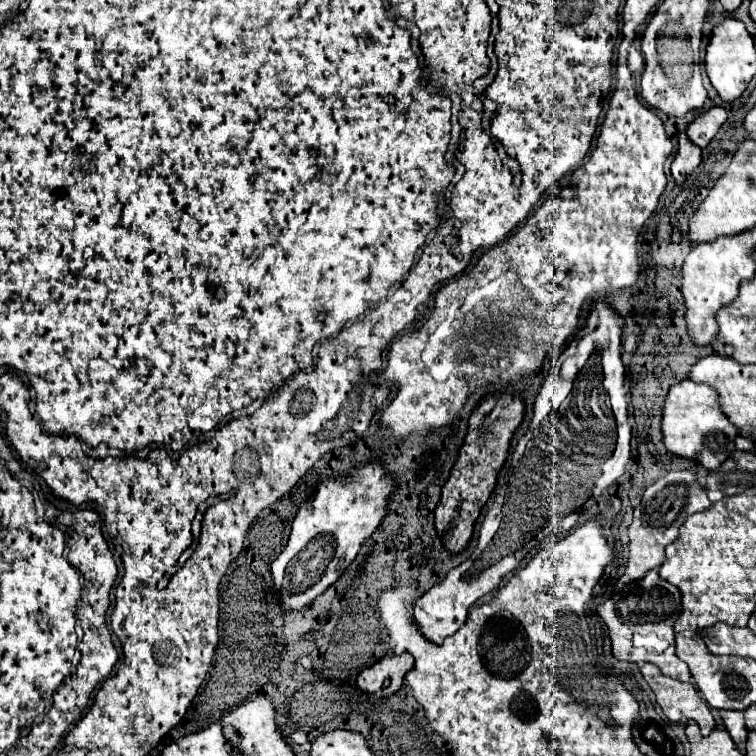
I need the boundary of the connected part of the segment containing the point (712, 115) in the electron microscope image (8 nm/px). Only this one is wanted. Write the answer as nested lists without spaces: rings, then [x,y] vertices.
[[[711,107],[707,113],[699,115],[687,129],[687,137],[701,149],[705,149],[711,139],[717,135],[721,125],[727,119],[727,111],[723,107]]]

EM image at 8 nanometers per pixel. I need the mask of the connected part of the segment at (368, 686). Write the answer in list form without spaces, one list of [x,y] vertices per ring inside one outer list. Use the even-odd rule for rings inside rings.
[[[409,653],[405,655],[389,655],[375,663],[373,667],[365,669],[357,677],[357,691],[359,693],[381,693],[381,697],[391,697],[399,691],[403,683],[403,675],[413,667],[413,659]]]

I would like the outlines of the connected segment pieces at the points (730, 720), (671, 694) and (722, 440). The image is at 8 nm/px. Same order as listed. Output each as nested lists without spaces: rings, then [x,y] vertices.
[[[721,711],[721,719],[725,723],[725,729],[729,731],[729,735],[733,737],[733,741],[737,741],[737,749],[741,753],[745,753],[745,743],[747,743],[747,727],[745,727],[745,719],[741,711]]]
[[[645,663],[641,673],[655,691],[657,703],[669,721],[681,723],[685,719],[693,719],[701,727],[701,735],[709,735],[715,729],[715,717],[709,705],[699,697],[699,691],[691,683],[681,683],[663,675],[653,663]]]
[[[685,379],[669,389],[669,395],[663,407],[661,429],[665,437],[663,439],[665,447],[671,453],[695,459],[707,469],[721,467],[721,463],[729,457],[729,453],[737,449],[735,439],[739,437],[739,433],[737,433],[737,427],[723,415],[719,407],[719,393],[713,387],[691,379]]]

